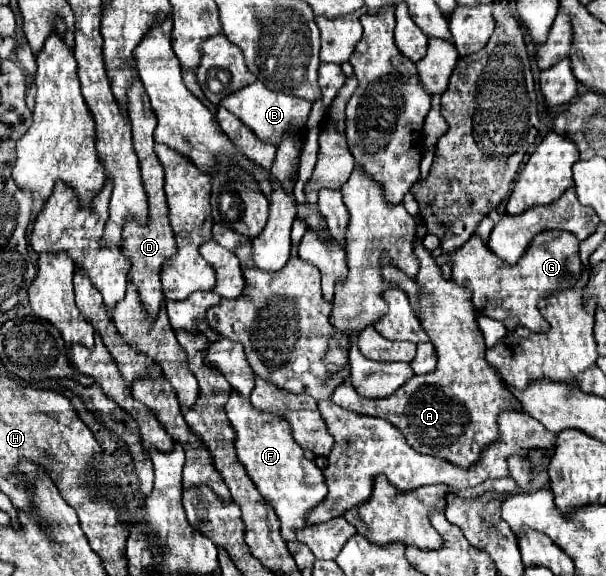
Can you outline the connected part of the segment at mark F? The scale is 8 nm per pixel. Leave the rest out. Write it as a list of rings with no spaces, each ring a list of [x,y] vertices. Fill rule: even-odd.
[[[234,391],[230,401],[226,403],[226,415],[236,433],[236,441],[234,441],[236,455],[240,463],[246,467],[248,477],[252,479],[252,483],[256,485],[264,501],[278,515],[284,543],[298,541],[296,533],[300,527],[308,525],[306,521],[308,513],[326,499],[328,489],[322,471],[316,467],[314,461],[304,457],[302,447],[296,445],[296,441],[292,439],[290,425],[284,417],[256,411],[250,405],[250,401],[238,397],[238,393]]]

